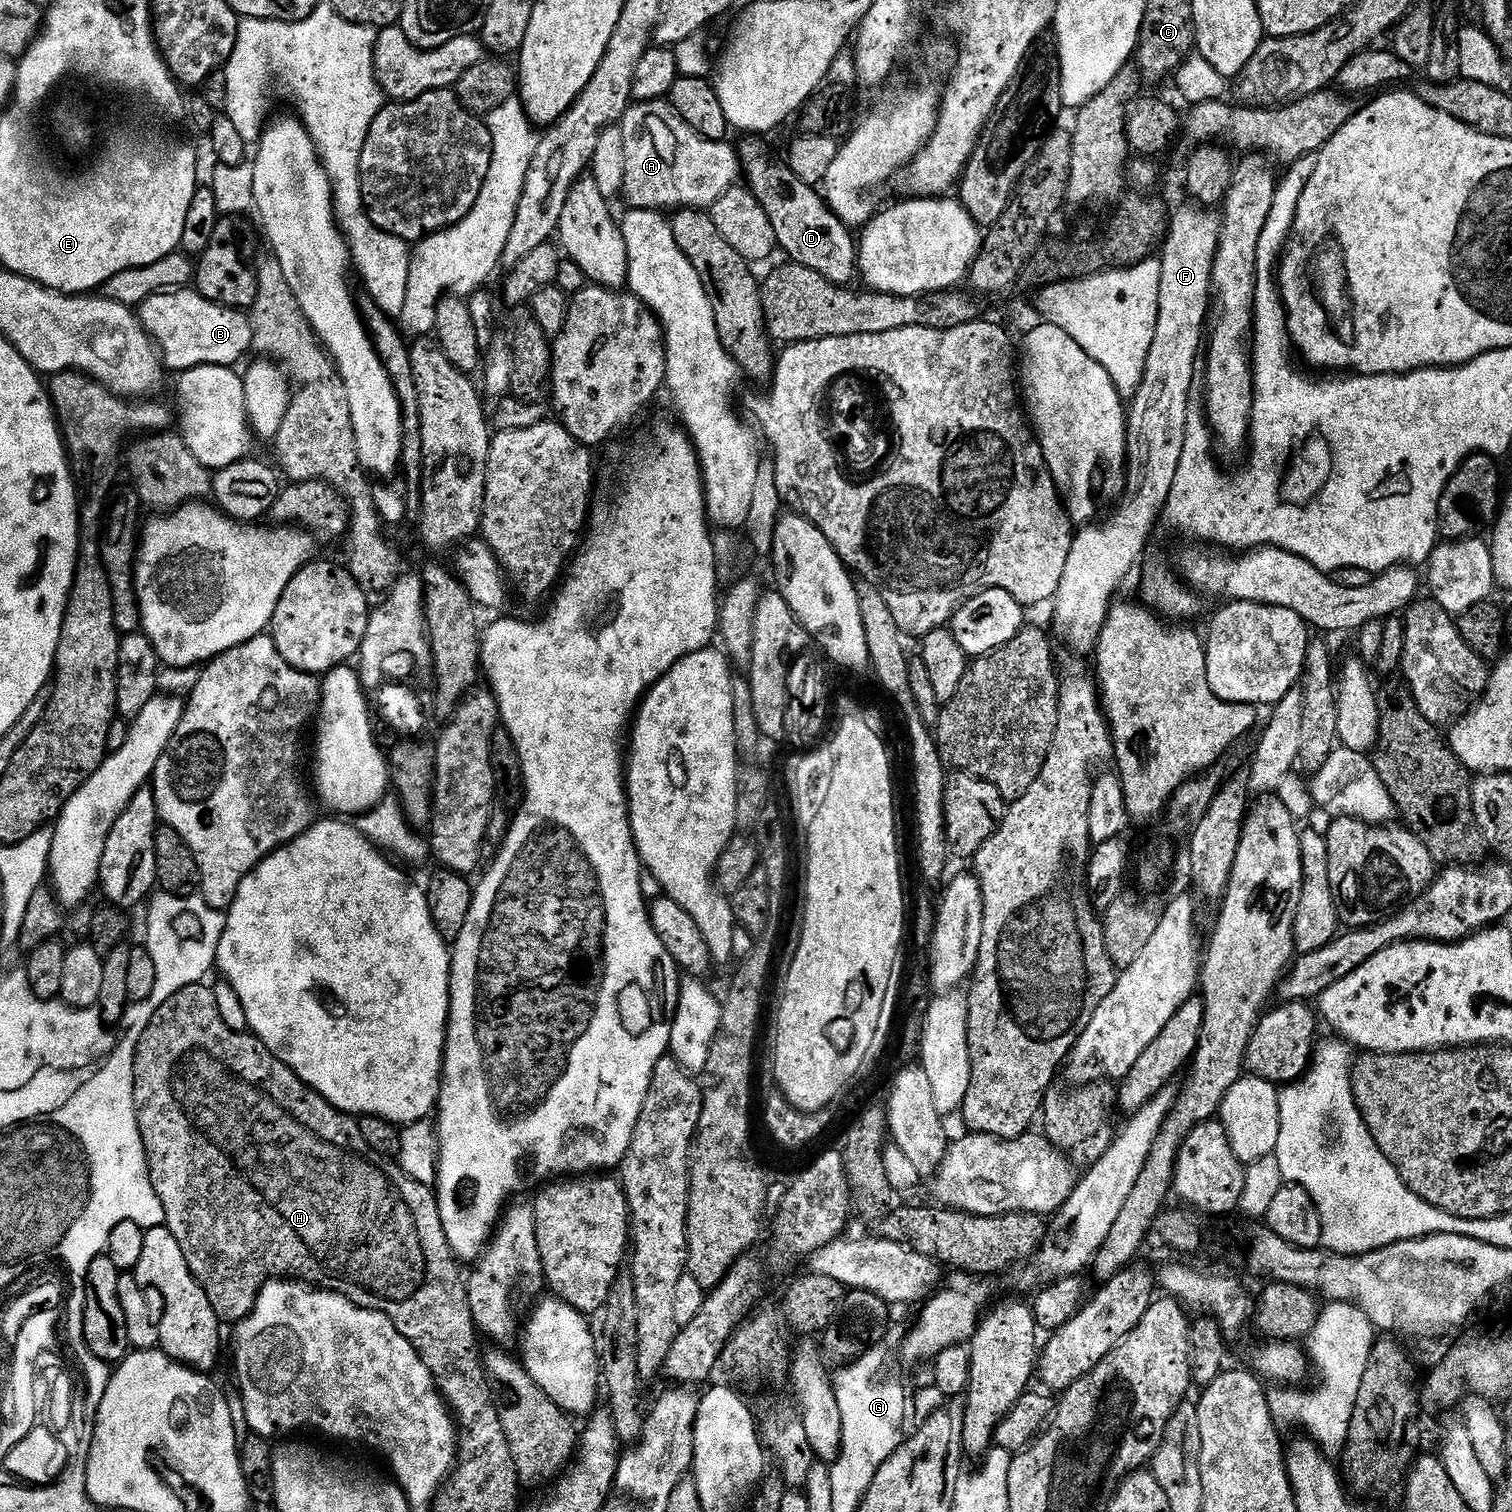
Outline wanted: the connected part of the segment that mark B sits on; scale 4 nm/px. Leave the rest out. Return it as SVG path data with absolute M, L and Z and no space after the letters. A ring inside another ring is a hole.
M195 290L159 292L138 306L138 315L163 363L176 374L207 364L232 368L247 352L253 351L251 319L243 311L210 302Z

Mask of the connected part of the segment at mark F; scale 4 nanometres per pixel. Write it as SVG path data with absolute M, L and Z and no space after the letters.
M1200 206L1180 208L1170 216L1168 235L1164 237L1162 251L1159 253L1161 274L1161 294L1158 296L1157 330L1154 342L1146 358L1142 386L1164 386L1168 390L1187 390L1192 388L1192 370L1196 364L1196 354L1200 348L1200 327L1204 319L1210 316L1210 297L1212 290L1212 272L1218 267L1216 251L1220 241L1221 217L1215 211Z

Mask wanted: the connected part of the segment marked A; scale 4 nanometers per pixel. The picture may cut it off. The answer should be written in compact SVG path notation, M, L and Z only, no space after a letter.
M667 99L645 100L633 103L626 110L618 125L626 142L626 182L623 199L628 199L627 207L651 208L653 210L679 210L681 208L699 208L708 210L733 185L741 179L742 169L737 149L728 142L703 140L688 123L680 117Z

